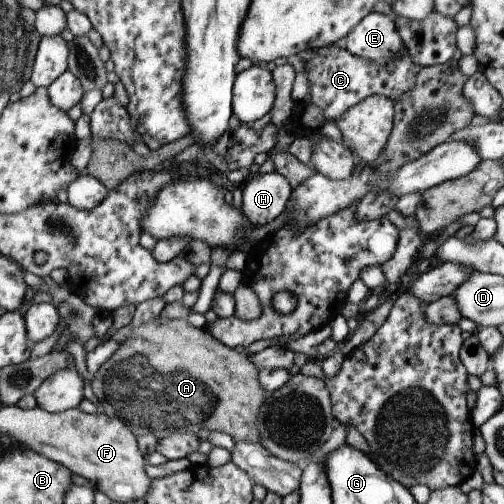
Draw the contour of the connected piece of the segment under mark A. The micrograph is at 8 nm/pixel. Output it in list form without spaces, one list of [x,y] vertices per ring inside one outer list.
[[[155,316],[118,344],[89,385],[103,413],[131,428],[135,437],[151,434],[161,439],[173,432],[197,435],[204,429],[225,433],[233,443],[259,443],[255,418],[267,393],[259,386],[257,372],[249,356],[224,346],[203,327],[195,328],[186,319],[161,324]]]

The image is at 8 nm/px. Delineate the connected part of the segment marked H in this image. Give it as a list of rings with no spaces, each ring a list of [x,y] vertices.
[[[275,171],[242,184],[240,208],[255,225],[265,225],[275,220],[291,196],[287,180]]]

